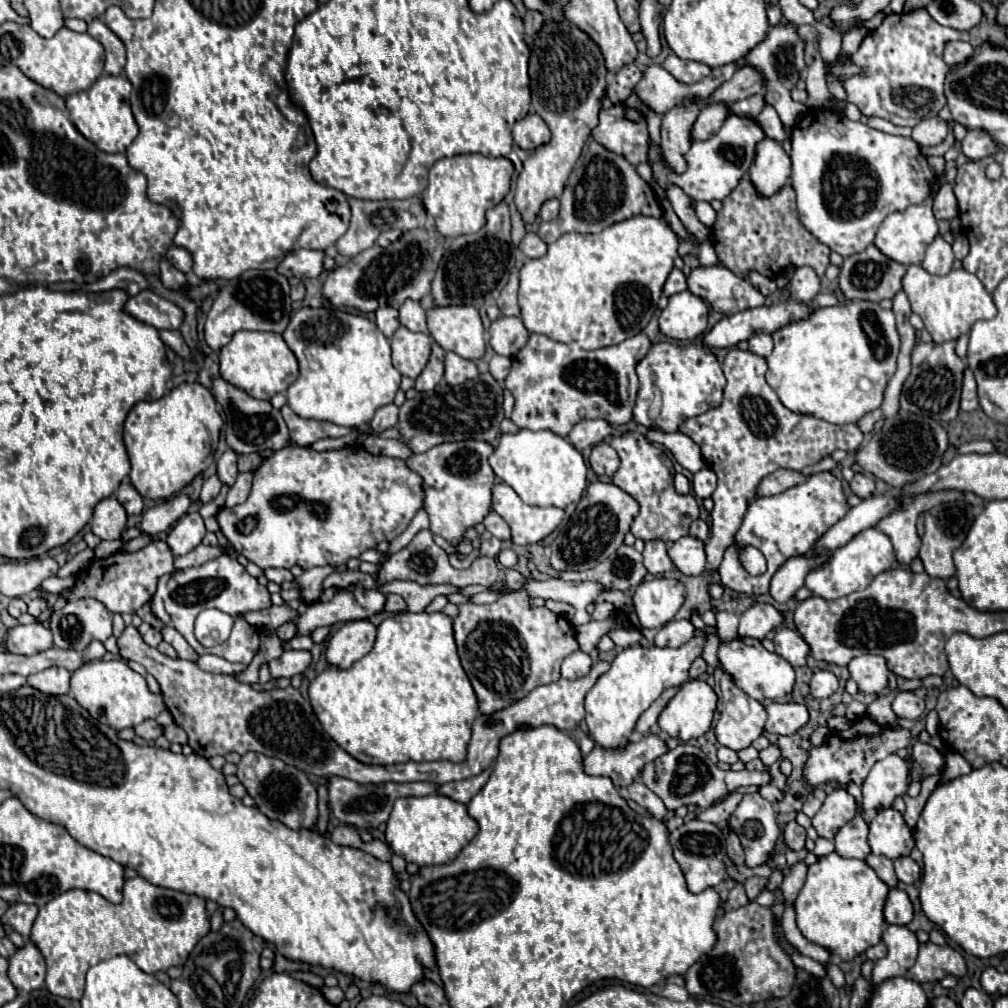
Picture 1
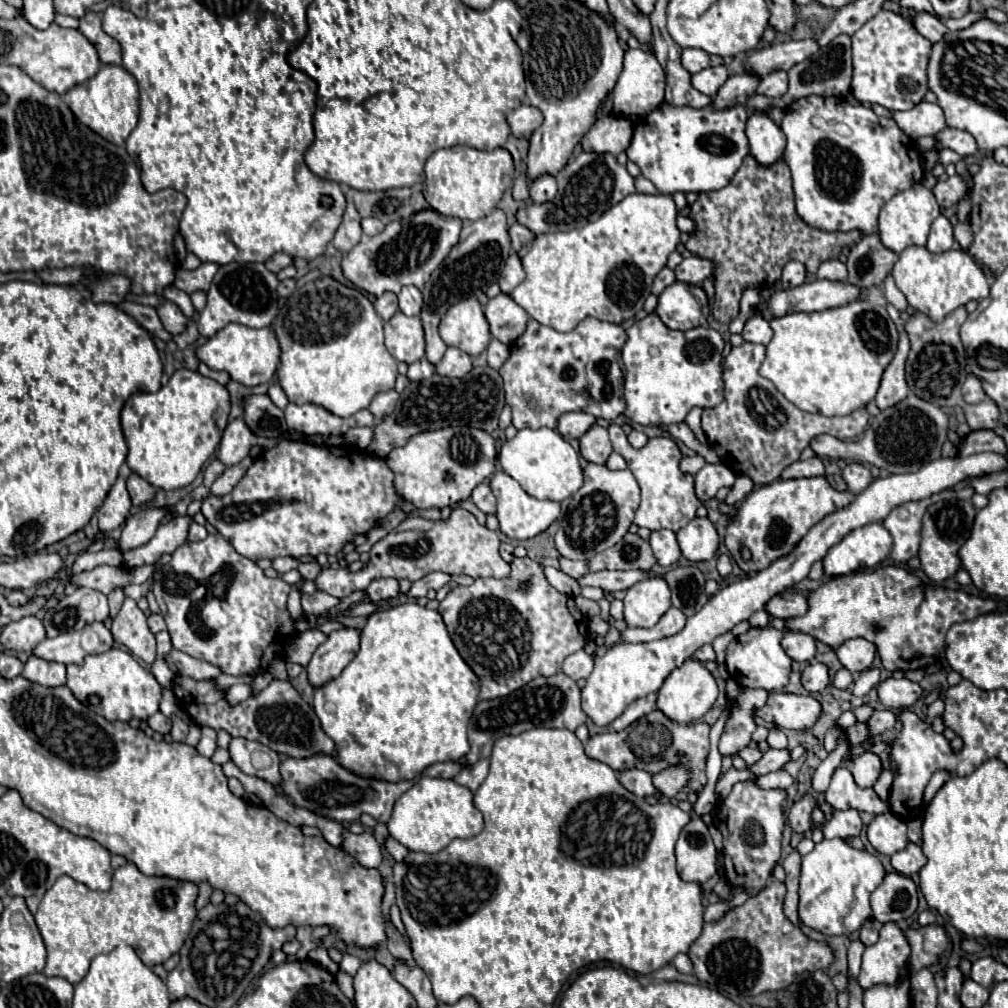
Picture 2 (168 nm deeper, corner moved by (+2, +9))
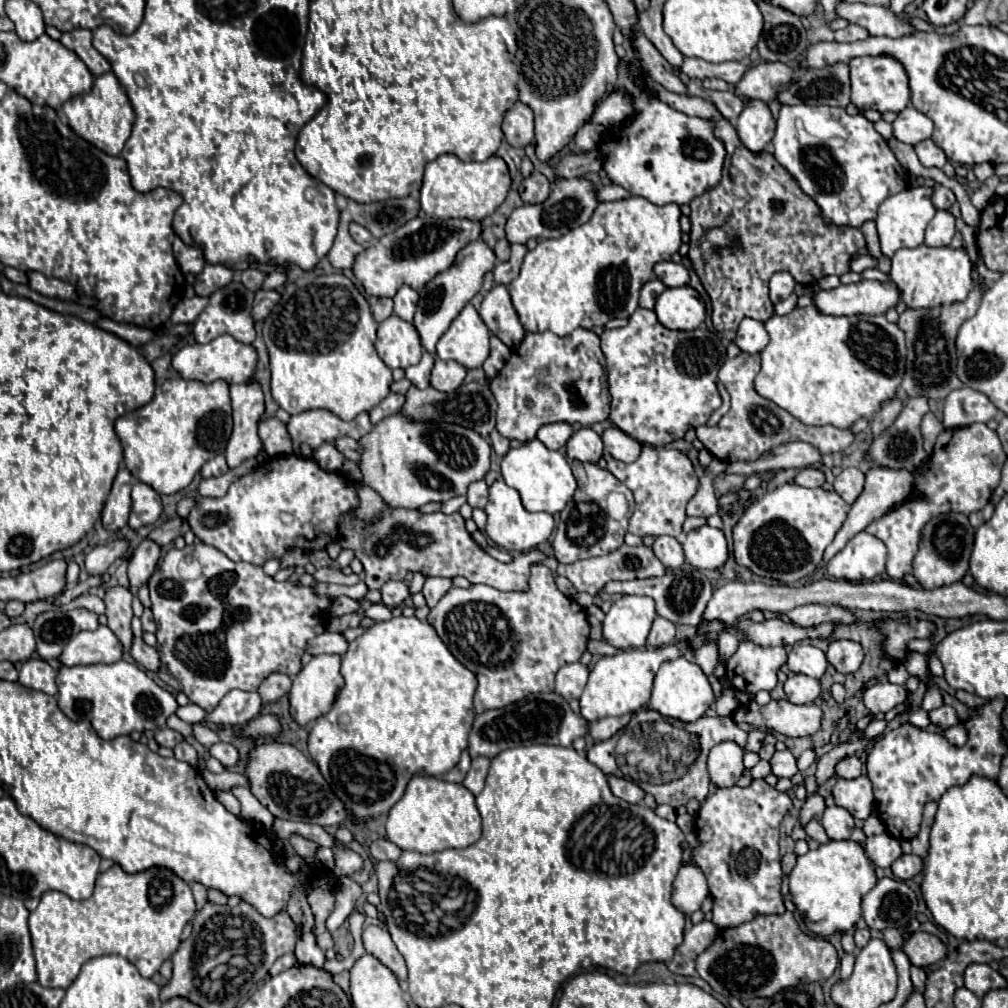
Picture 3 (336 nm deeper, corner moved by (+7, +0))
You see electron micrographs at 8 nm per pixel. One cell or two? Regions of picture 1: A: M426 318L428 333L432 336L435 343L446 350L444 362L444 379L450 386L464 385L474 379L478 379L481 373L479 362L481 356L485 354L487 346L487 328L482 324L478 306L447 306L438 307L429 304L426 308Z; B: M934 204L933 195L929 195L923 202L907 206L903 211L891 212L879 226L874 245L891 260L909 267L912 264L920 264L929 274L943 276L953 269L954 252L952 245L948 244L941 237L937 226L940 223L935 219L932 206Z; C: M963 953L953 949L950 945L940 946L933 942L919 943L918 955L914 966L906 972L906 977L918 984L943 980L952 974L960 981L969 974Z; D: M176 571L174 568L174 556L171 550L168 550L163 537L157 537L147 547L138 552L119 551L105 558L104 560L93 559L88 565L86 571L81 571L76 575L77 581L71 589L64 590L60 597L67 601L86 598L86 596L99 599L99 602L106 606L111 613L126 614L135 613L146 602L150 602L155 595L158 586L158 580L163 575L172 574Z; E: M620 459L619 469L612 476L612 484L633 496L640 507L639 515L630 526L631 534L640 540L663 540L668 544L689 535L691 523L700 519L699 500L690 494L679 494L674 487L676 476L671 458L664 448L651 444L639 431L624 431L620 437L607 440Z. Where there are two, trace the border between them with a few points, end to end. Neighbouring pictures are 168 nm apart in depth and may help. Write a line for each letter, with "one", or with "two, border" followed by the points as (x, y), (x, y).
A: two, border (446, 352), (454, 351), (458, 355), (474, 360), (477, 363)
B: two, border (940, 233), (926, 246), (920, 265)
C: one
D: one
E: one

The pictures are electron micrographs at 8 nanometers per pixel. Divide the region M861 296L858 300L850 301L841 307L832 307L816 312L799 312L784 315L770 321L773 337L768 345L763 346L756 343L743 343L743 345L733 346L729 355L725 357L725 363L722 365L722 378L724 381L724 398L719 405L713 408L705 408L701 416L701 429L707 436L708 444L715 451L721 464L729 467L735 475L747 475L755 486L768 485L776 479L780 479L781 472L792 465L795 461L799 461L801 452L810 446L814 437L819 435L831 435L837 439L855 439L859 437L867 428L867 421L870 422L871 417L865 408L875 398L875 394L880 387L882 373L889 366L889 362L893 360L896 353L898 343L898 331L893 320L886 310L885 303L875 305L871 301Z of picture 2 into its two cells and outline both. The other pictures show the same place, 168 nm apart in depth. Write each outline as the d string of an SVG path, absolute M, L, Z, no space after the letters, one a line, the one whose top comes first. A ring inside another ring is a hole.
M864 297L841 307L790 313L770 321L773 337L759 373L801 411L844 416L874 400L882 373L896 353L898 331L885 303L875 305Z
M746 342L733 346L722 365L723 401L716 407L705 408L701 416L701 429L721 464L729 467L736 476L747 475L755 486L780 479L783 469L800 460L801 452L810 446L814 437L826 434L841 441L855 439L871 420L865 407L849 415L834 417L801 411L759 373L765 356L766 346L760 344Z

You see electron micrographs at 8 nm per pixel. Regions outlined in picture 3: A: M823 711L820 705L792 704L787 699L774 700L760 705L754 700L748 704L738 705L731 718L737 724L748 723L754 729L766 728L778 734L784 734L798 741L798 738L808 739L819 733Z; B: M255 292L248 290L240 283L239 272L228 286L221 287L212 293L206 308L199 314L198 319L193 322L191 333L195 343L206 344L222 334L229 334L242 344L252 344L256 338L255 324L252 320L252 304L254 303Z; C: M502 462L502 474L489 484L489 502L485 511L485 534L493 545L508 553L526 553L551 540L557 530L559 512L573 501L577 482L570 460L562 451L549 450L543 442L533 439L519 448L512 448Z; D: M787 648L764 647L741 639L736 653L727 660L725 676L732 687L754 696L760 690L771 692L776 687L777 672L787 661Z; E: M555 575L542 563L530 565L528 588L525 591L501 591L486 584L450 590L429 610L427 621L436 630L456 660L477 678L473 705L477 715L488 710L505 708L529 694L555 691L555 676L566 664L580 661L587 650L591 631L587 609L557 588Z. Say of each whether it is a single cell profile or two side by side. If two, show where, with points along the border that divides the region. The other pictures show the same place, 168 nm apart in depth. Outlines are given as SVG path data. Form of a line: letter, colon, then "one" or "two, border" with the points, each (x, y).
A: one
B: one
C: two, border (499, 477), (517, 492), (521, 504), (526, 509), (533, 512), (547, 511), (555, 516)
D: one
E: one

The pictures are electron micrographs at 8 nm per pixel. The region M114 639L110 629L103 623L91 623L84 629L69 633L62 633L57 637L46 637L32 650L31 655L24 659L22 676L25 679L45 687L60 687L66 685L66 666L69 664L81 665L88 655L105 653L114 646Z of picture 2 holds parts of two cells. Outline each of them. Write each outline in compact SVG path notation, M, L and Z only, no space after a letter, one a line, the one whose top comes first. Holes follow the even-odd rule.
M91 623L84 629L46 637L32 650L31 655L44 661L81 665L88 655L105 653L114 646L110 629L103 623Z
M27 655L22 676L45 687L60 687L66 685L66 666L64 663L44 661L39 657Z

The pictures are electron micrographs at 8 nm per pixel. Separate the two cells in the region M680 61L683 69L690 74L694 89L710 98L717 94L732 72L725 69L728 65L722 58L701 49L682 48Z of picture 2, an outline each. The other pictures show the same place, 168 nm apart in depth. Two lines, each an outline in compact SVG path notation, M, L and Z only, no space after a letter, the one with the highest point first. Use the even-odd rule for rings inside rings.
M682 48L680 61L683 69L687 70L689 74L699 73L708 67L726 63L722 58L709 55L701 49L692 48Z
M727 63L719 64L717 66L708 67L699 73L690 74L691 85L703 95L708 95L713 98L717 94L719 88L723 86L726 79L730 77L731 70L725 69Z

